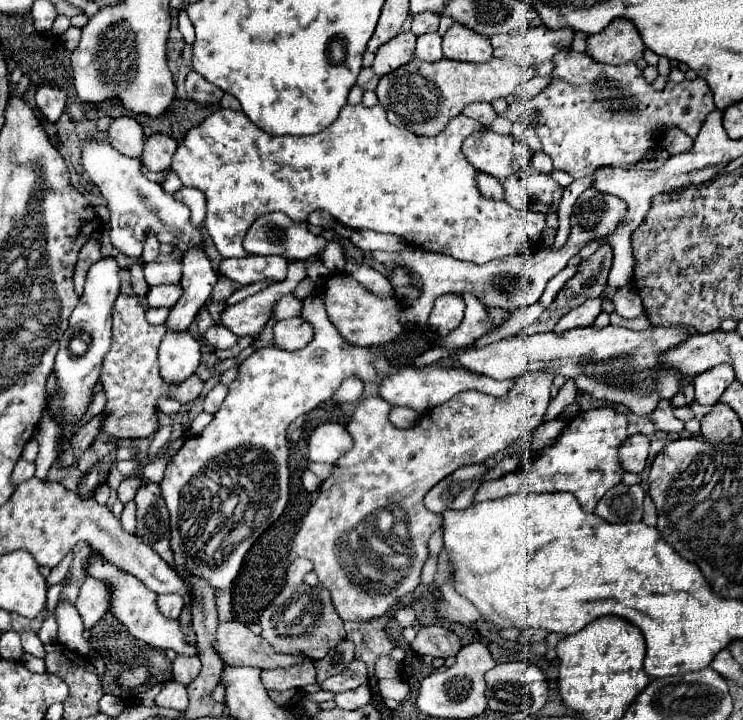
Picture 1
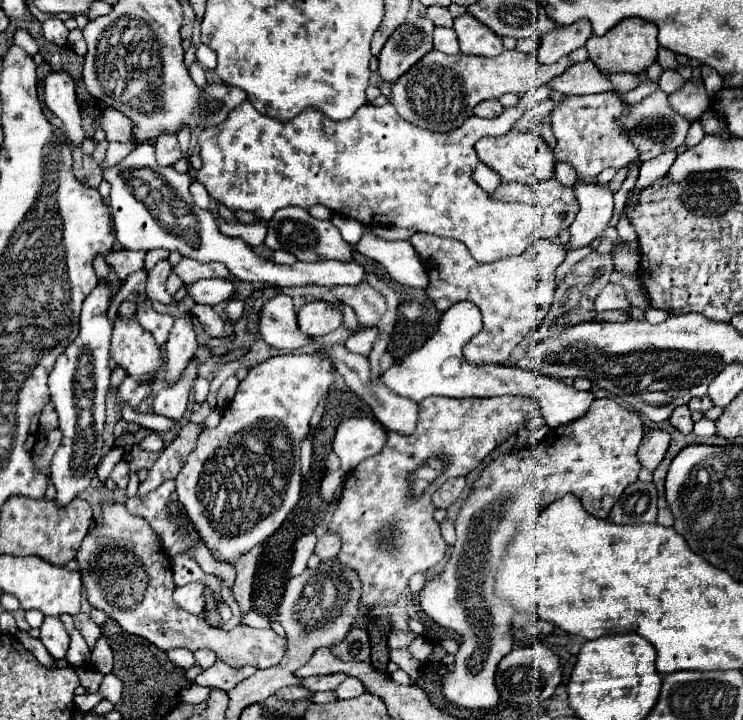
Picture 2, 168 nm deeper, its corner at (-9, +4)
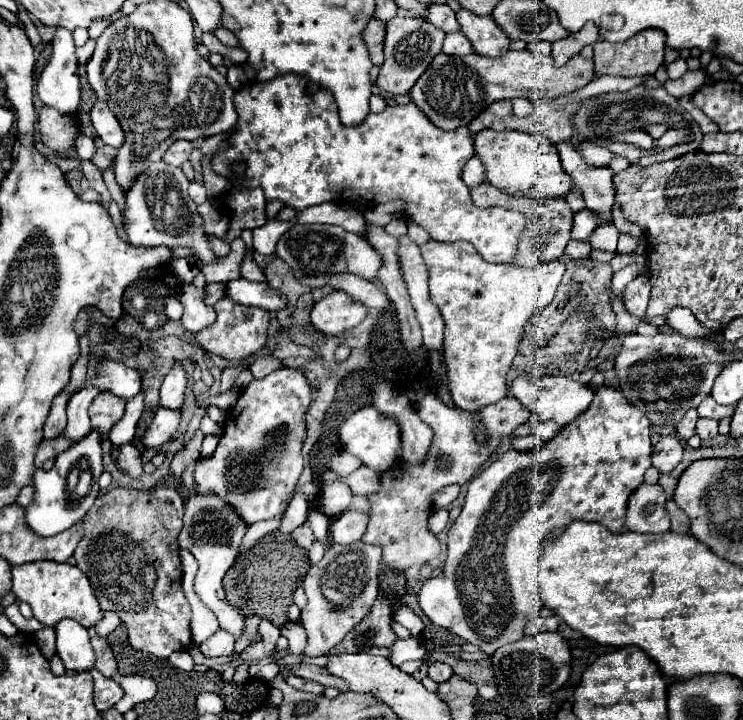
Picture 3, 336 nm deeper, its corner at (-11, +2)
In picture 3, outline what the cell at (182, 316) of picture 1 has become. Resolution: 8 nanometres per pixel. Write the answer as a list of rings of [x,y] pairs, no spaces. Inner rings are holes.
[[[174,363],[160,387],[160,405],[170,409],[180,409],[184,401],[184,391],[188,383],[188,373],[182,363]]]

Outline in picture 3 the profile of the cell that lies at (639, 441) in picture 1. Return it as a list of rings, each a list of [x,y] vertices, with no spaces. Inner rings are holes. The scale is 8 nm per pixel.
[[[674,435],[662,437],[652,447],[652,467],[656,467],[660,473],[672,471],[680,463],[680,459],[682,459],[682,443]]]

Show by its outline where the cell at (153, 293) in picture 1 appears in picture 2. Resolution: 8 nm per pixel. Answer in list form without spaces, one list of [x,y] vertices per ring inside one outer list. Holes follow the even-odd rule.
[[[202,279],[194,285],[188,285],[188,295],[194,295],[196,303],[218,305],[236,295],[236,285],[228,279]]]

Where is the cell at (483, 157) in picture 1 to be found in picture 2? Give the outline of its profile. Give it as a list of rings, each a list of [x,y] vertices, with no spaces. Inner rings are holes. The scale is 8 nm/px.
[[[512,129],[500,137],[482,137],[476,143],[476,153],[484,165],[494,169],[500,175],[500,179],[508,183],[516,181],[516,183],[536,185],[554,177],[554,169],[556,169],[554,153],[546,145],[546,141],[536,133],[524,133],[524,131]]]

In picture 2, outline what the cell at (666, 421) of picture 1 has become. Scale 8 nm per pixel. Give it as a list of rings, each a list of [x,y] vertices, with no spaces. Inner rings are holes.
[[[686,405],[676,407],[674,413],[672,413],[672,417],[670,417],[670,423],[672,423],[680,433],[684,433],[684,435],[692,433],[694,423],[692,423],[692,419],[690,419],[690,409],[688,409]]]

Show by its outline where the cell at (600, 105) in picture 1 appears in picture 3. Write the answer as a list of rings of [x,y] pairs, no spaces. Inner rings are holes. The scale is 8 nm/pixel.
[[[586,137],[580,141],[580,145],[576,147],[576,151],[588,161],[588,165],[592,163],[592,165],[596,165],[596,167],[608,167],[610,161],[616,157],[612,151],[608,151],[606,147],[596,145],[594,141],[590,141],[590,139],[586,139]]]

